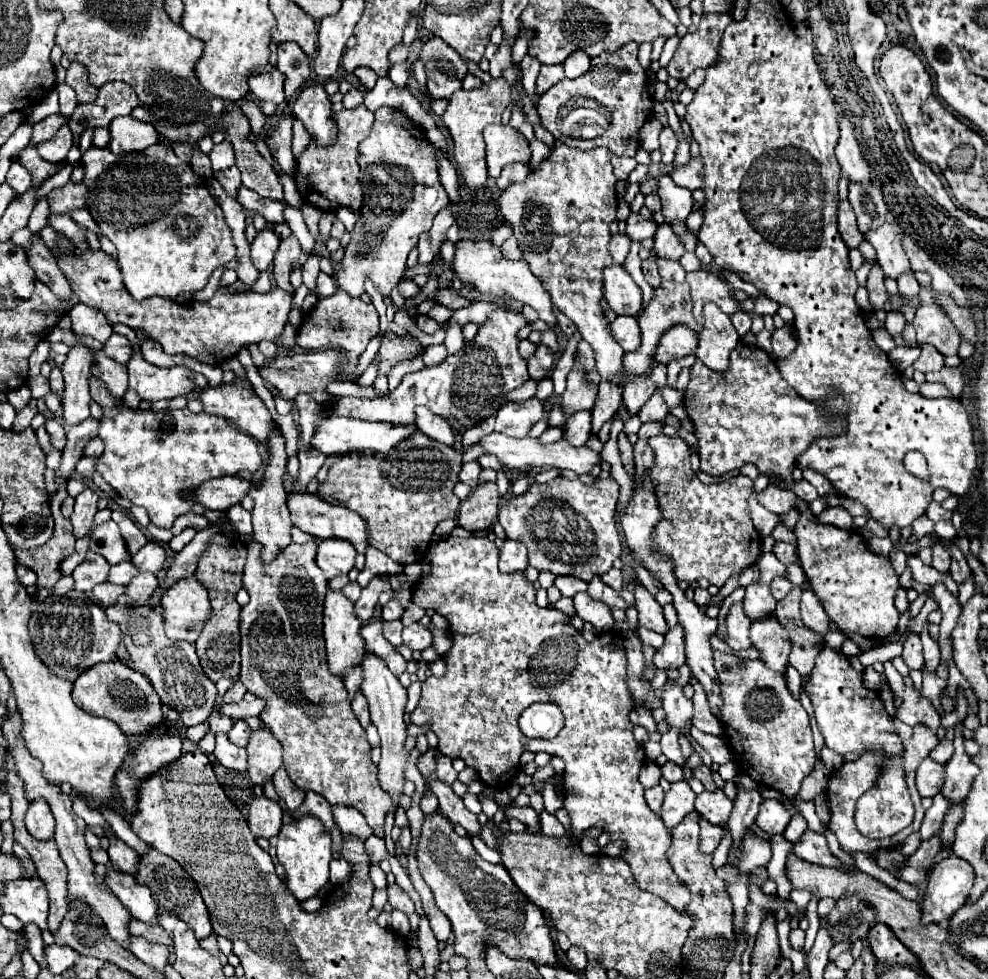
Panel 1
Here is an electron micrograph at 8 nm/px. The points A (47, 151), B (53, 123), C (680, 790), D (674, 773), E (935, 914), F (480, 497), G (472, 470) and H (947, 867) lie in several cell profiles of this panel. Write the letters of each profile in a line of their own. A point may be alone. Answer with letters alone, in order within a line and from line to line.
A
B
C
D
E H
F
G

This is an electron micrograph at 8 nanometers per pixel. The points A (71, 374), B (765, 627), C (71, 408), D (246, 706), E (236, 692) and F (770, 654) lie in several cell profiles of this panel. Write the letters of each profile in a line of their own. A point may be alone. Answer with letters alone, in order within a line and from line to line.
A C
B F
D
E

